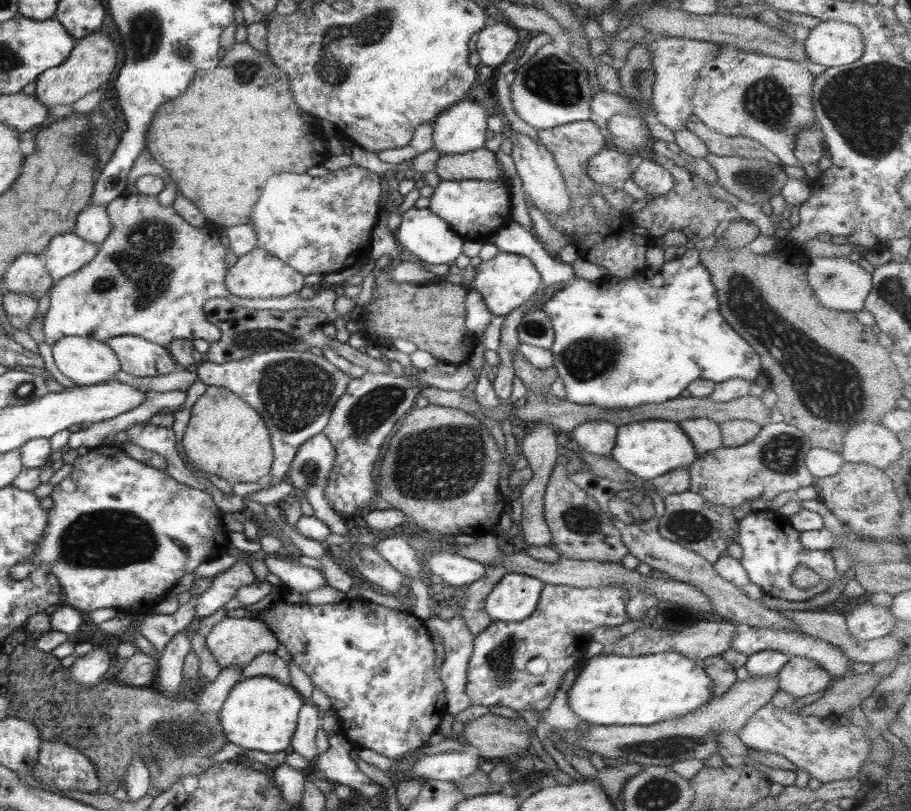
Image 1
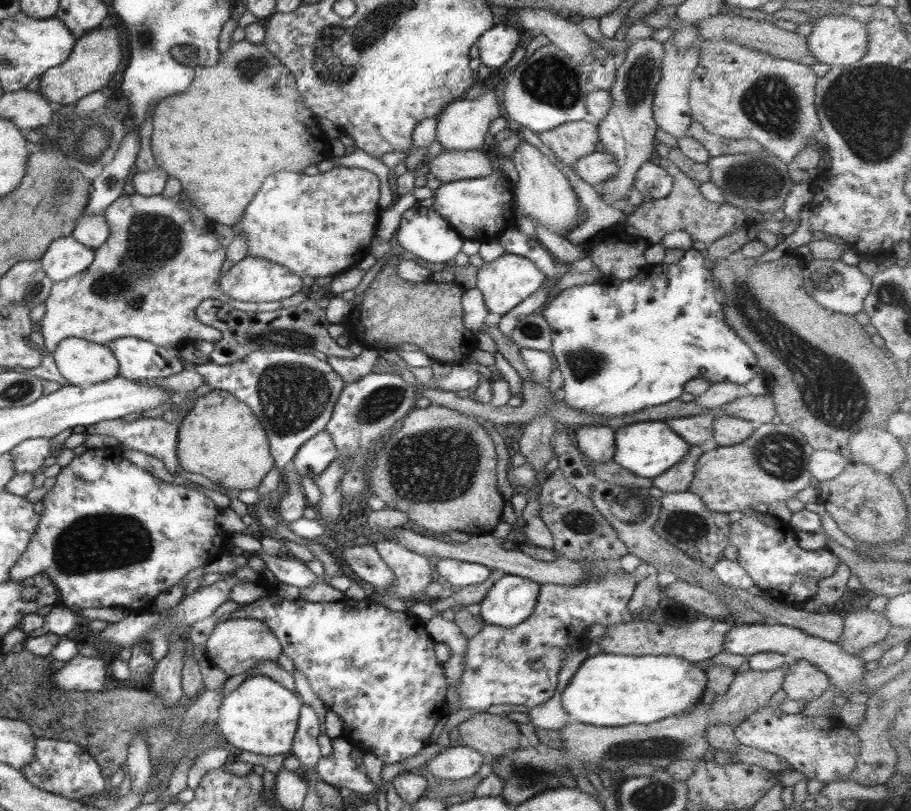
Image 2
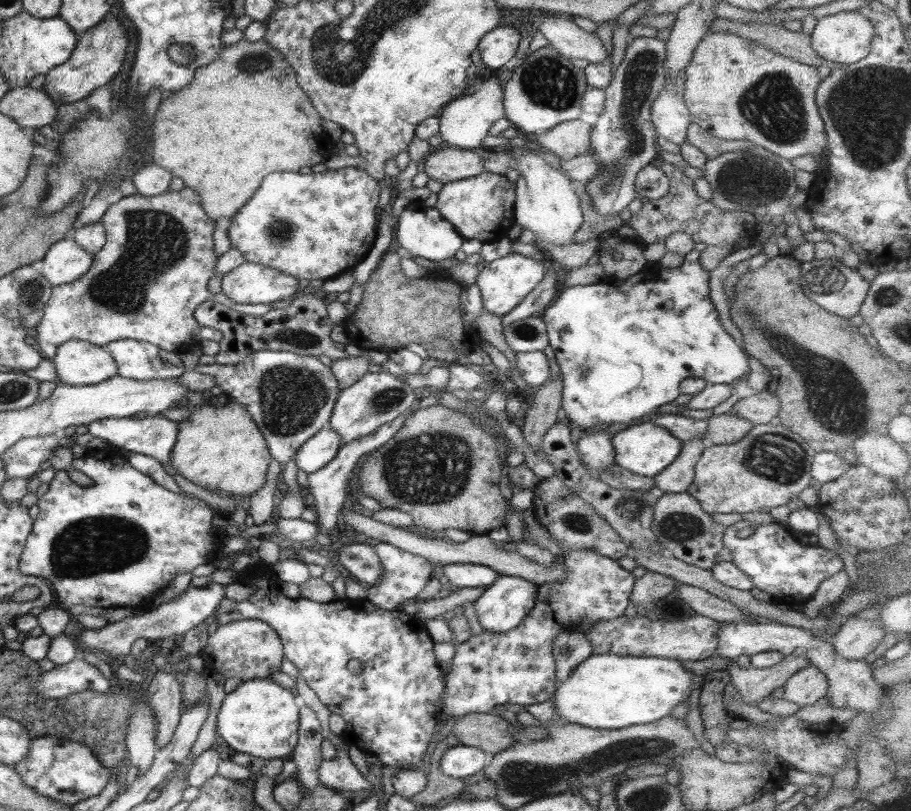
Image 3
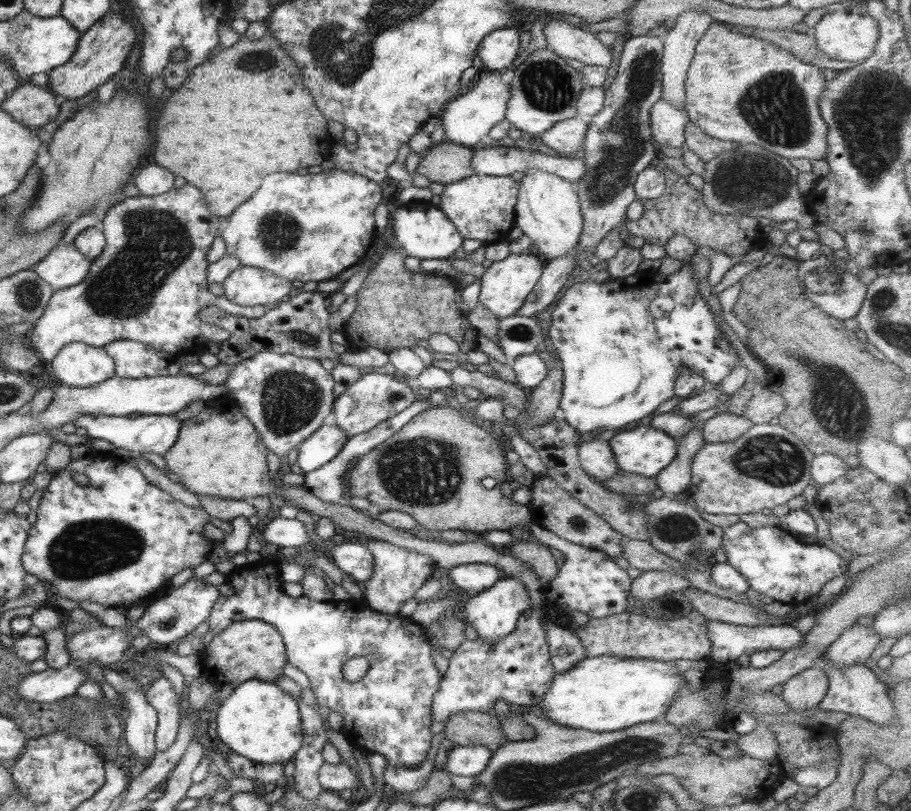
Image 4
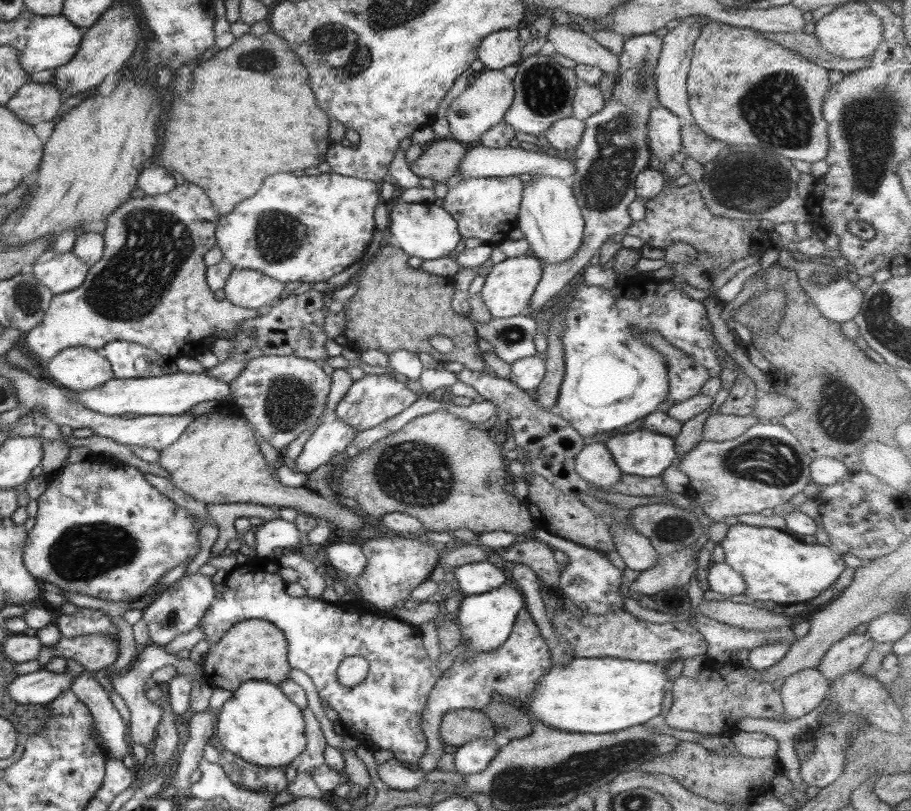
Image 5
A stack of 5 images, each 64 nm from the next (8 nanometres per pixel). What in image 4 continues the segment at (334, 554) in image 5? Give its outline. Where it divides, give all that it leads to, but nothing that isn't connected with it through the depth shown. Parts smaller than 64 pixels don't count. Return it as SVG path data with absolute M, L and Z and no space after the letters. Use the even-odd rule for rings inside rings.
M363 542L336 544L331 548L330 553L333 564L356 583L365 581L373 571L373 556L369 554Z

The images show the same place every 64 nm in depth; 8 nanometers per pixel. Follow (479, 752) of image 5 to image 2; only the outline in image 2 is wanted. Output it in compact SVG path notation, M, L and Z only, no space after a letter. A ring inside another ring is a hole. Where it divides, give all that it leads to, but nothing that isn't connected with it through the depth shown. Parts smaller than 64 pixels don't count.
M456 743L427 760L424 767L431 776L458 781L476 774L481 762L482 754Z

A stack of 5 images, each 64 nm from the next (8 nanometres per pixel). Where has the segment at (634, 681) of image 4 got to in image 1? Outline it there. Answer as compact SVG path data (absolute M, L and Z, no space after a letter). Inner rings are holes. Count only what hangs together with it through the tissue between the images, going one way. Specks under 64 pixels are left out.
M679 652L643 656L597 655L583 662L567 691L567 706L589 725L649 726L683 716L705 705L711 696L711 678L700 663Z

